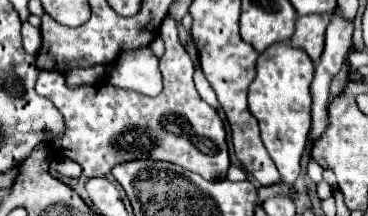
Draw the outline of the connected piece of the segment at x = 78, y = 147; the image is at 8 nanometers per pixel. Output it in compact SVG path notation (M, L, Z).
M164 20L160 28L160 37L165 45L164 56L160 58L160 70L164 78L164 90L152 98L144 96L134 90L124 90L116 88L110 82L100 80L94 86L78 86L78 88L68 88L62 82L62 74L54 70L42 70L36 82L36 92L40 92L44 98L52 100L52 104L62 112L64 116L64 134L62 138L56 138L50 142L54 144L56 150L64 148L64 156L78 162L84 170L84 176L106 176L116 164L130 162L130 160L142 160L142 158L152 158L152 160L164 160L182 166L184 170L192 170L200 174L206 180L222 180L226 178L230 158L228 158L228 146L226 146L226 132L224 124L218 116L218 112L208 106L196 92L194 82L192 82L192 72L194 64L190 54L180 46L178 42L178 30L174 20Z

